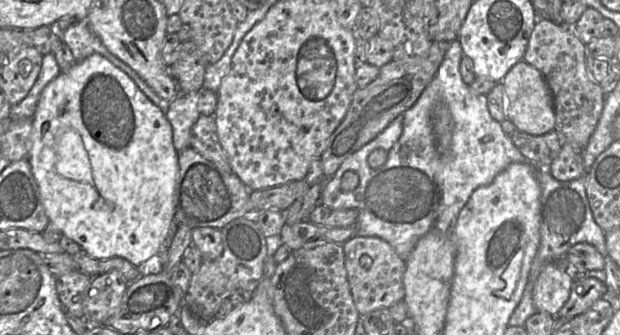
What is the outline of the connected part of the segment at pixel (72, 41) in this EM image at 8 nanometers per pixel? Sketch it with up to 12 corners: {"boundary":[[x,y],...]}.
{"boundary":[[86,20],[63,32],[62,41],[80,62],[94,53],[107,58],[133,79],[166,115],[170,102],[161,98],[137,72],[113,55]]}

